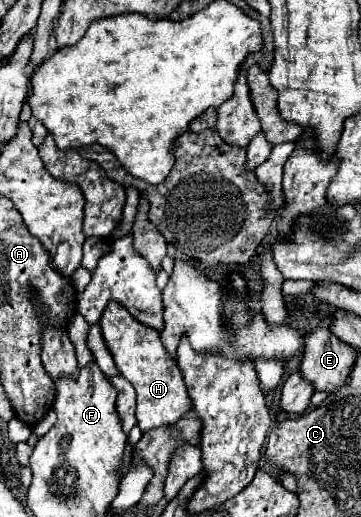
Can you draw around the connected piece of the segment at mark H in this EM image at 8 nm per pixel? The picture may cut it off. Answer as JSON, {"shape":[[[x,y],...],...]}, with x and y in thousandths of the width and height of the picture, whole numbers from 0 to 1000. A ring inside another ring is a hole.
{"shape":[[[302,582],[280,609],[274,632],[330,721],[380,756],[380,822],[391,834],[490,818],[501,803],[529,791],[529,772],[518,764],[490,702],[457,687],[440,644],[407,629],[391,629],[346,594],[324,590],[324,582]]]}

